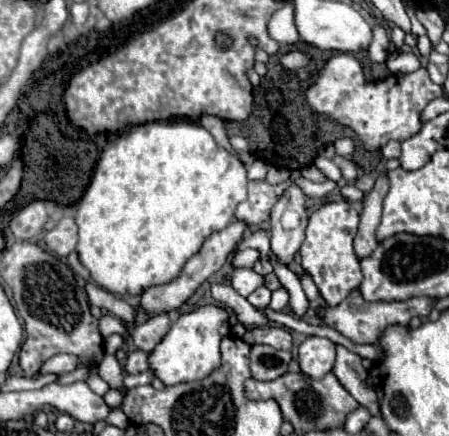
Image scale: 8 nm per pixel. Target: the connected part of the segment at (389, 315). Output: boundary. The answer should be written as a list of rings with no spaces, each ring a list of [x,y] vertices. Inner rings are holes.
[[[355,289],[351,291],[351,295],[347,295],[347,299],[343,299],[343,303],[335,307],[327,307],[327,305],[321,307],[321,319],[325,325],[337,329],[339,333],[343,333],[355,343],[375,343],[387,325],[393,325],[393,323],[407,325],[413,315],[417,317],[429,315],[431,303],[433,303],[431,297],[411,297],[405,301],[365,301],[361,291]]]

